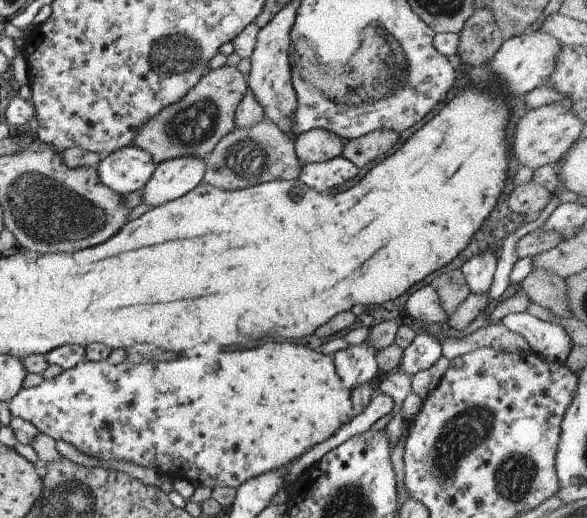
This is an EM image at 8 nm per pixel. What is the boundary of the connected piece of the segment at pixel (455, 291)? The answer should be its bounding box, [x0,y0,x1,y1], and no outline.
[431,270,471,317]

